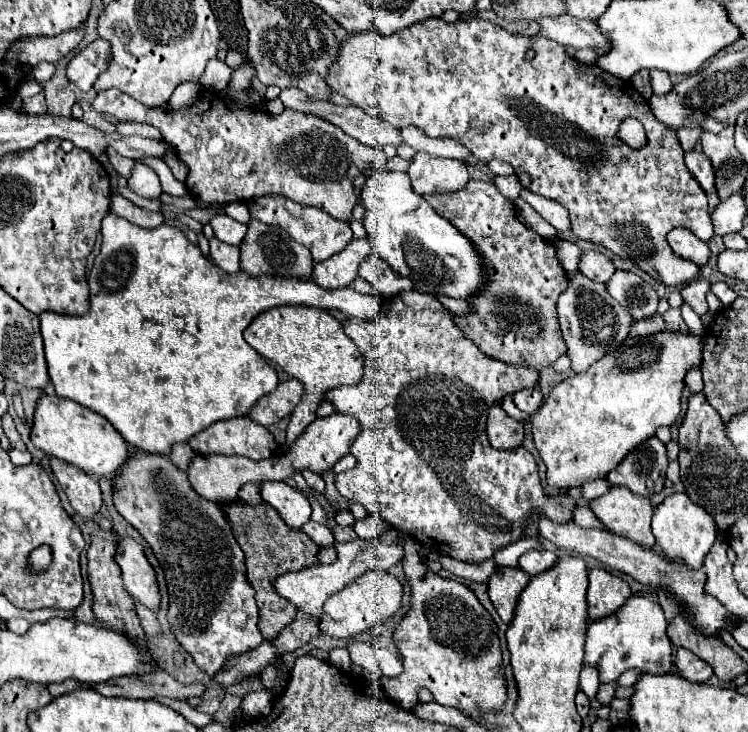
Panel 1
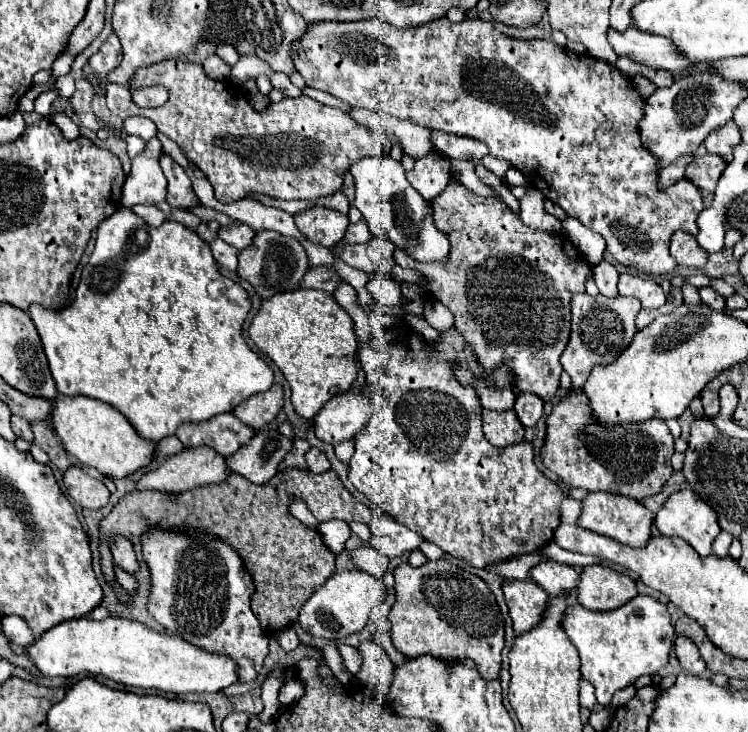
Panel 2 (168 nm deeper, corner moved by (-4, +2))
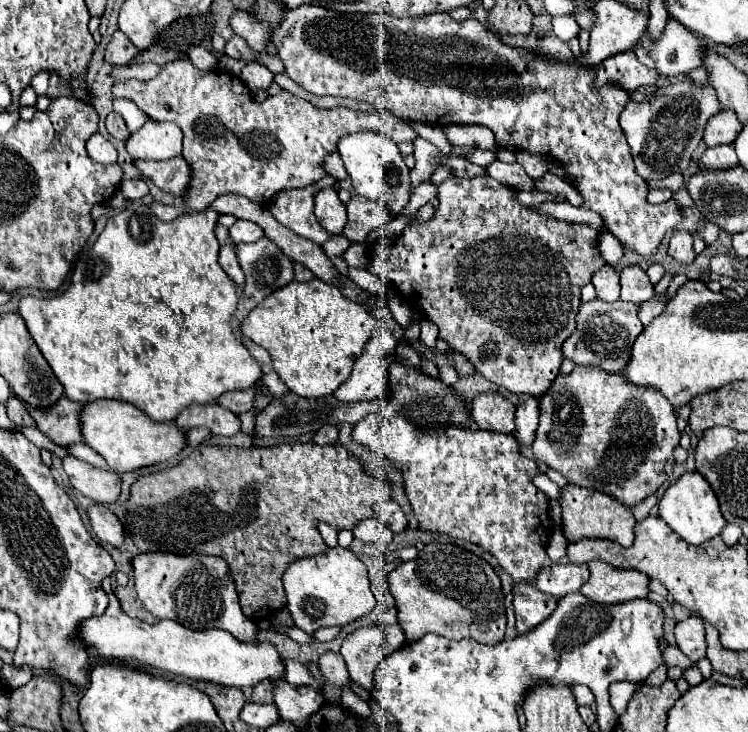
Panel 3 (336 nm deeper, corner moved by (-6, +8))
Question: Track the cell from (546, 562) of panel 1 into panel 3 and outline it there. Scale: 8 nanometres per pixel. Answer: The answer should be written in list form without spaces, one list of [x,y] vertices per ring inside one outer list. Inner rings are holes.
[[[554,562],[548,568],[542,568],[538,572],[536,588],[540,592],[552,594],[560,600],[570,592],[578,592],[582,588],[582,584],[588,582],[588,576],[590,576],[590,570],[586,564],[576,566],[572,562],[566,562],[566,564]]]

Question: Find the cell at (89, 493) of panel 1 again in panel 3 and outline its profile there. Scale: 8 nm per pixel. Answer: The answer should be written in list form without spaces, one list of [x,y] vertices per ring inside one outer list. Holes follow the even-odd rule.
[[[64,456],[64,472],[70,476],[70,484],[100,504],[114,504],[120,496],[120,476],[114,470],[98,470],[82,460]]]

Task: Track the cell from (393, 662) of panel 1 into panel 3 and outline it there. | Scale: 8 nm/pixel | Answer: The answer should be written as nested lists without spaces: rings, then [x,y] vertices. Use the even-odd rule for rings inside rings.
[[[400,624],[366,626],[346,636],[340,654],[348,666],[350,678],[364,690],[374,688],[374,672],[388,654],[402,648],[406,642]]]

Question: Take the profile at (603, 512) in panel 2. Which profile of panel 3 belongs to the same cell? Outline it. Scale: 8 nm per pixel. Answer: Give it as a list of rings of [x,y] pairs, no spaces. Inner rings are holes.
[[[568,484],[566,488],[560,490],[560,508],[562,508],[562,532],[568,544],[578,542],[582,538],[606,538],[628,548],[634,540],[636,520],[630,508],[614,500],[612,496],[606,496],[604,492],[594,492]]]

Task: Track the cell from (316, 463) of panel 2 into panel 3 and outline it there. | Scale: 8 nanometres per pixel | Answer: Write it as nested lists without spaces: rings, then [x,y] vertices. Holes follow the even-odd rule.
[[[324,426],[314,436],[316,444],[336,444],[338,442],[338,428],[336,426]]]

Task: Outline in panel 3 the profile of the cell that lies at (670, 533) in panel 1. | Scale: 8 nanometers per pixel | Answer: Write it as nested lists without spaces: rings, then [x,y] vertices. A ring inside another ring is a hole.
[[[698,472],[682,474],[672,486],[668,486],[664,496],[660,498],[658,508],[660,508],[658,510],[660,518],[664,522],[668,522],[670,528],[682,540],[686,540],[688,544],[694,544],[694,546],[700,546],[702,542],[718,536],[722,532],[722,528],[726,526],[726,520],[724,520],[724,516],[720,512],[720,504],[716,500],[716,494],[712,492],[712,486]]]

